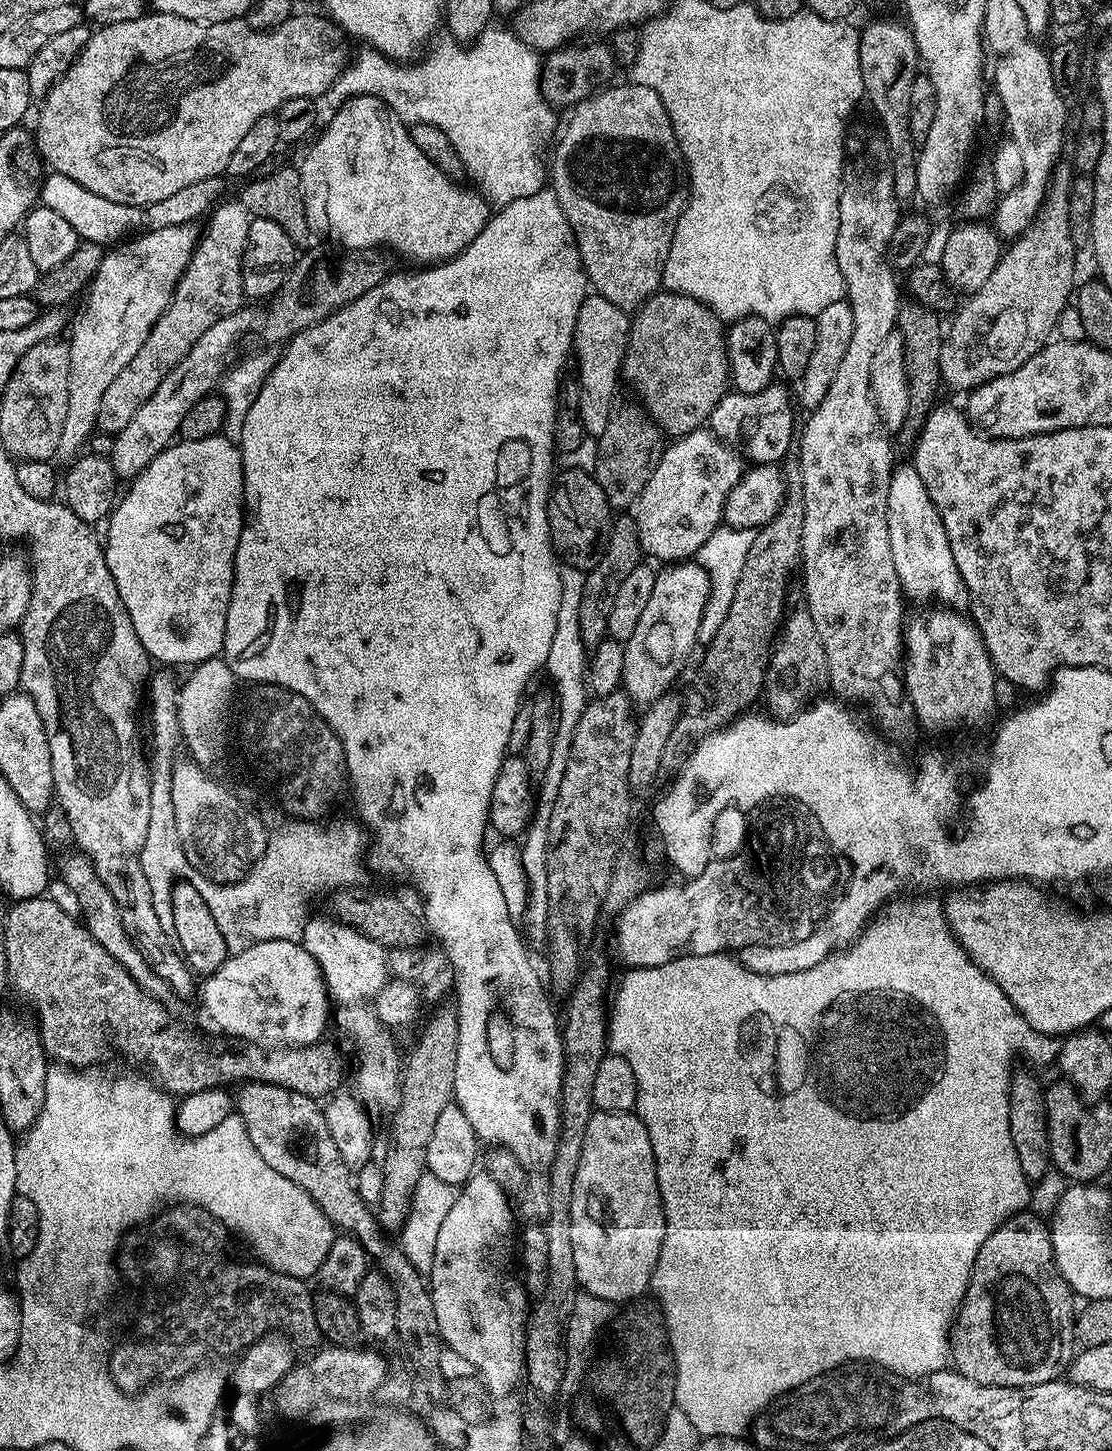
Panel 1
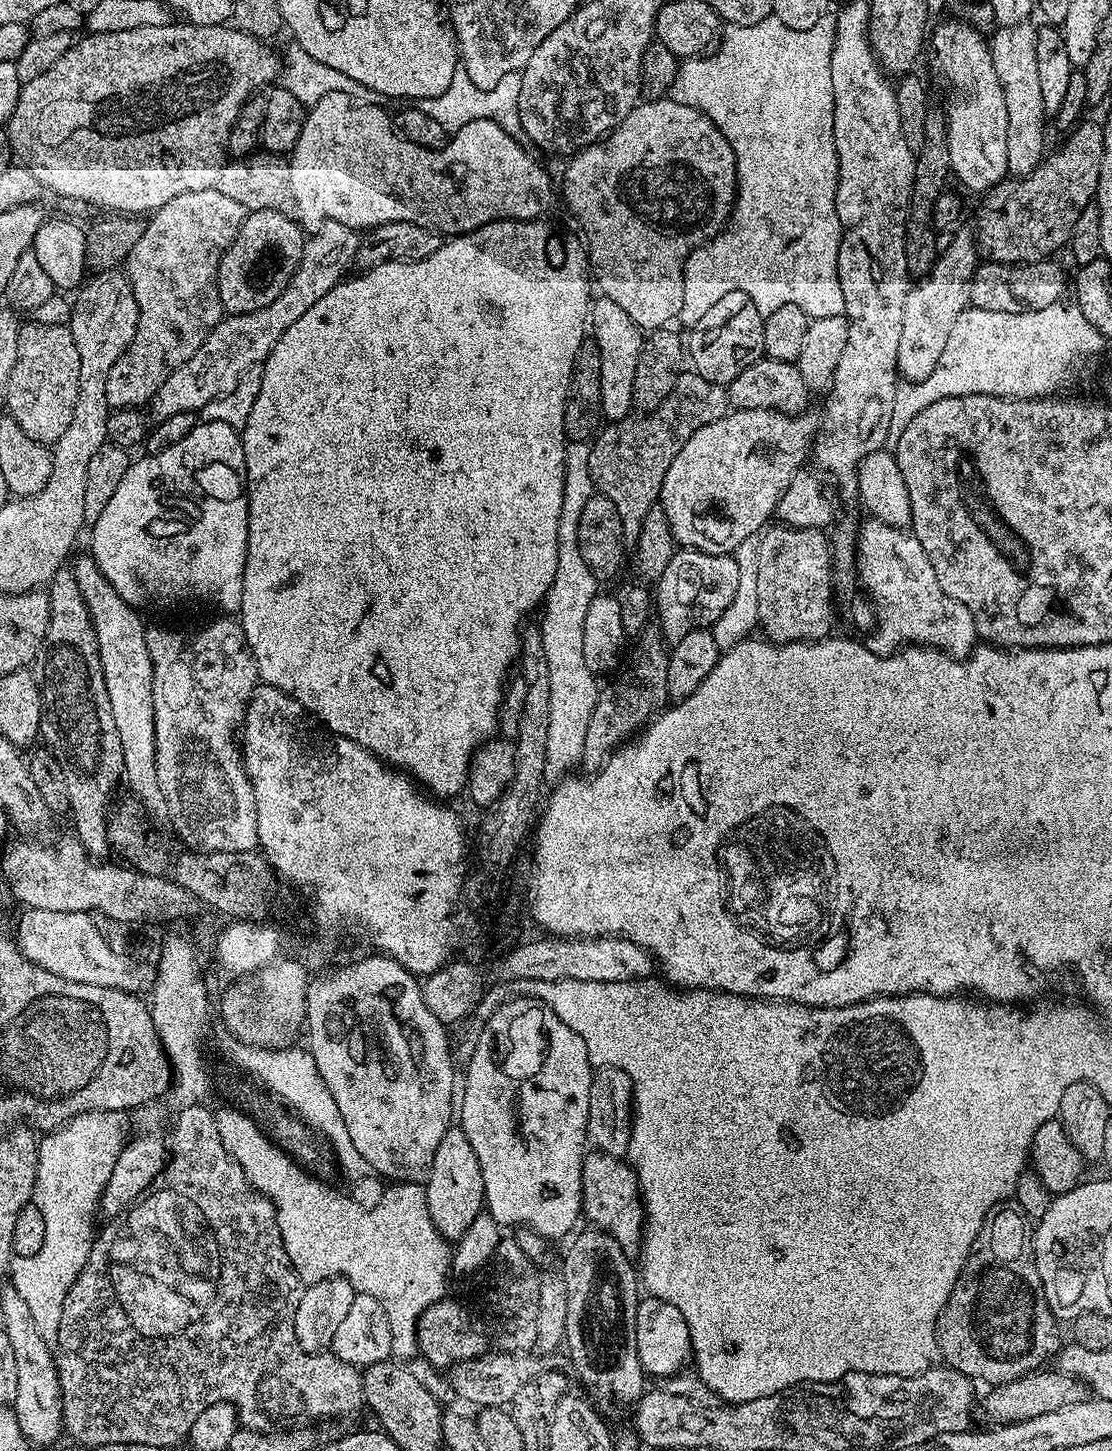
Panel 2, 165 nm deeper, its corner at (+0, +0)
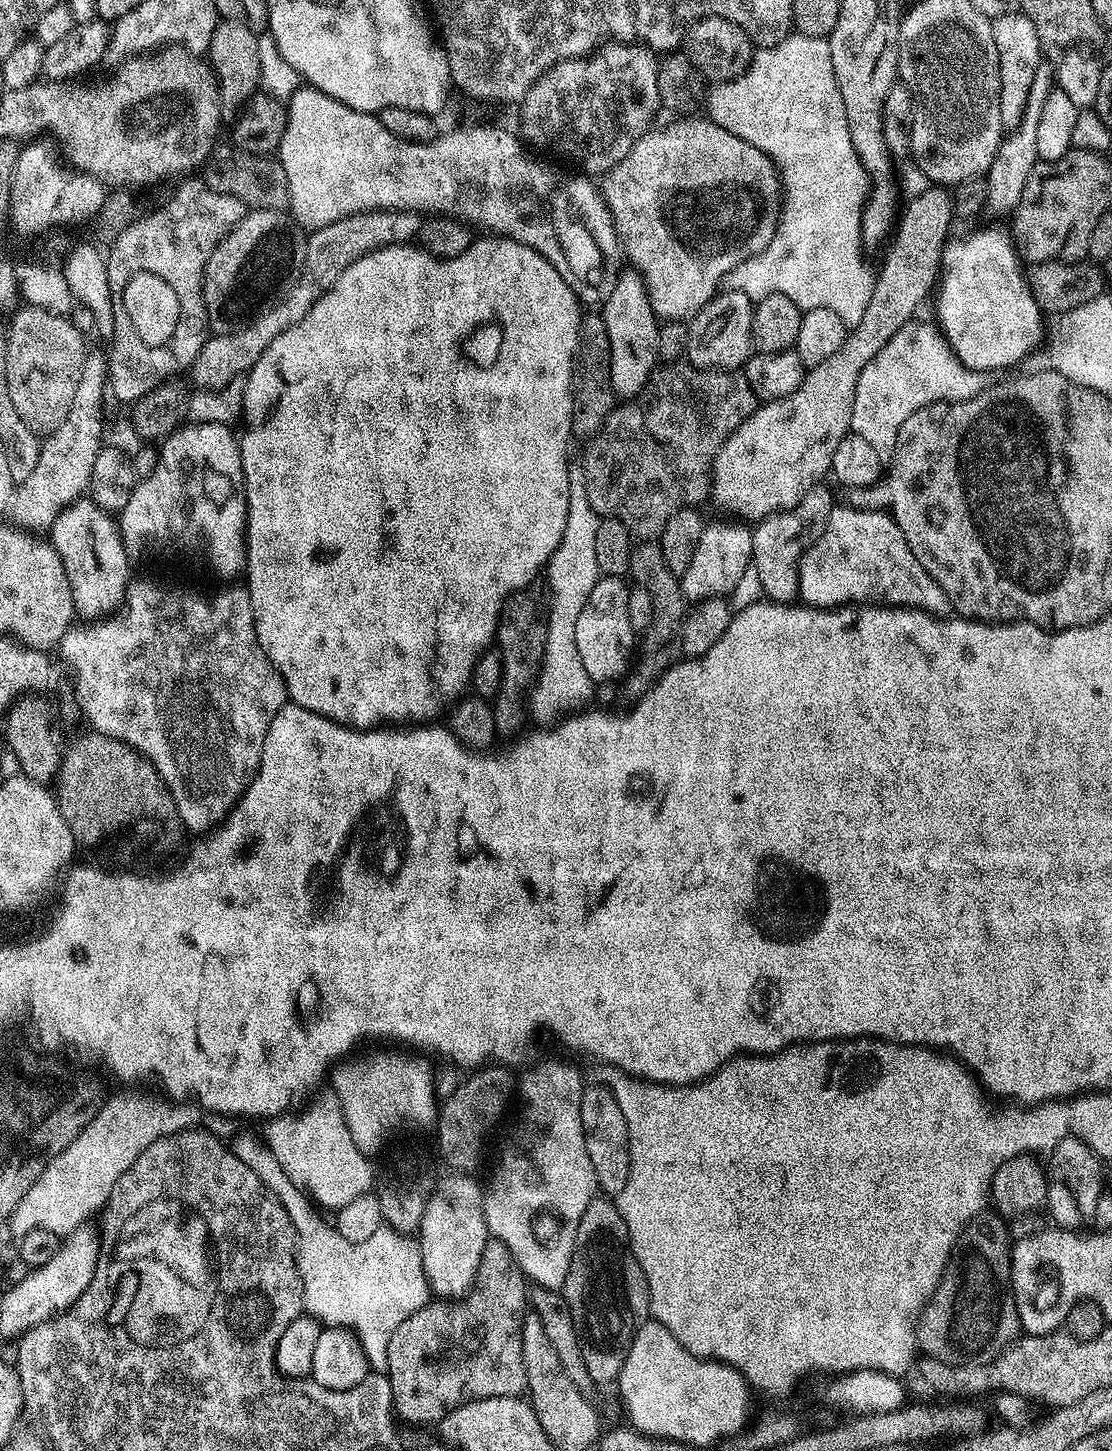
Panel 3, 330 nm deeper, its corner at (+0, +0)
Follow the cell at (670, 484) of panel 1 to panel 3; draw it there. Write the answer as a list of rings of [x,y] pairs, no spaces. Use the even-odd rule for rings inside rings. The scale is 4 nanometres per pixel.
[[[928,186],[925,192],[920,192],[908,205],[903,205],[902,211],[899,213],[898,219],[894,225],[894,231],[890,237],[890,243],[887,245],[888,253],[884,256],[884,261],[881,262],[880,268],[878,264],[878,271],[875,273],[876,281],[874,282],[874,290],[870,294],[870,306],[866,306],[866,314],[862,314],[862,322],[858,322],[858,326],[851,329],[848,337],[842,342],[842,346],[834,354],[830,354],[830,358],[826,358],[826,362],[818,362],[818,366],[807,369],[804,373],[804,380],[798,386],[798,390],[794,394],[790,394],[786,398],[778,398],[777,400],[769,400],[761,403],[756,411],[751,412],[750,415],[744,419],[740,425],[733,430],[733,432],[724,439],[724,445],[720,448],[720,453],[717,454],[716,459],[712,462],[712,487],[710,489],[711,503],[716,503],[718,507],[724,512],[733,512],[733,517],[739,518],[744,522],[759,522],[764,517],[781,512],[787,508],[793,508],[797,502],[805,496],[811,488],[817,487],[821,483],[820,480],[825,475],[826,477],[831,473],[832,463],[834,462],[834,450],[838,450],[838,442],[842,442],[842,438],[849,435],[851,429],[851,412],[854,410],[854,396],[858,387],[858,378],[862,374],[862,370],[866,368],[866,364],[871,362],[876,354],[890,338],[894,336],[902,328],[914,320],[917,315],[916,307],[923,302],[924,299],[933,295],[934,289],[937,287],[940,275],[940,266],[944,256],[944,247],[950,238],[950,226],[955,217],[955,208],[952,202],[952,194],[942,186]]]

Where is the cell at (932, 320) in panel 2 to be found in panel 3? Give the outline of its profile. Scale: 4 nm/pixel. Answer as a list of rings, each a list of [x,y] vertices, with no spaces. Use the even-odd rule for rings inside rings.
[[[1042,62],[1034,74],[1034,83],[1030,86],[1030,98],[1026,98],[1026,110],[1022,114],[1022,122],[1018,122],[1018,126],[1003,137],[1001,145],[998,146],[997,153],[994,155],[993,164],[987,172],[987,211],[989,213],[1011,214],[1016,211],[1018,202],[1022,198],[1022,190],[1026,190],[1026,178],[1030,178],[1030,170],[1034,170],[1034,166],[1041,161],[1038,154],[1038,121],[1042,115],[1042,106],[1046,106],[1046,98],[1052,93],[1053,87],[1053,65]]]

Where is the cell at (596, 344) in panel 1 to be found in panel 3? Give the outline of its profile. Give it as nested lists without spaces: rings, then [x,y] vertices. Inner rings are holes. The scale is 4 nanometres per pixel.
[[[635,270],[621,271],[616,278],[610,298],[602,305],[602,315],[606,322],[606,338],[610,338],[610,382],[612,391],[620,398],[631,398],[646,386],[658,367],[658,334],[660,324],[650,306],[644,280]]]

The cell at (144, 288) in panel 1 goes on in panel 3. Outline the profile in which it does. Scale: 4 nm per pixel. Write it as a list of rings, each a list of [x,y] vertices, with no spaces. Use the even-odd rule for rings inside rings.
[[[89,351],[82,362],[82,378],[78,380],[78,390],[74,392],[74,406],[70,406],[70,414],[57,428],[53,428],[50,435],[41,443],[40,453],[38,454],[38,466],[34,466],[34,471],[30,478],[19,481],[15,485],[12,493],[10,505],[10,516],[19,527],[29,530],[51,529],[54,518],[68,504],[73,504],[81,497],[81,494],[88,492],[90,474],[94,470],[94,458],[98,458],[102,441],[100,435],[104,432],[101,421],[104,418],[104,392],[106,396],[106,385],[108,382],[108,362],[103,351]]]

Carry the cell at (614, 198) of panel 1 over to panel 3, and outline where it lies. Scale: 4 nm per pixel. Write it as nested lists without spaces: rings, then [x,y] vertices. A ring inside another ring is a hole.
[[[676,118],[665,128],[656,126],[645,132],[634,142],[630,154],[602,180],[602,195],[620,236],[623,255],[644,280],[650,306],[664,322],[688,322],[699,314],[717,295],[730,270],[770,243],[782,211],[780,173],[772,159],[712,120],[690,119],[694,118]]]

